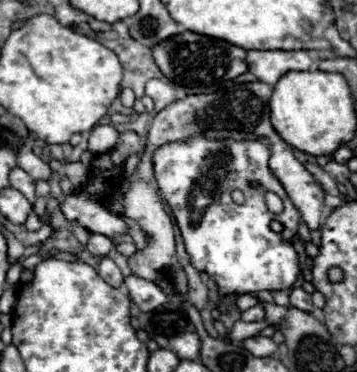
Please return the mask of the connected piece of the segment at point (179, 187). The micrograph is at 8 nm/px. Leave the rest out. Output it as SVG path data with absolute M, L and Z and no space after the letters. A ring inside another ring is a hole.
M204 136L162 144L152 154L160 196L172 208L190 262L198 272L206 272L214 278L218 294L288 290L300 274L294 246L282 242L296 236L300 212L290 202L280 180L270 172L268 158L270 148L262 140L208 140ZM234 190L244 192L244 206L232 200ZM266 192L274 192L282 198L282 214L276 216L268 212L264 202ZM274 218L284 226L280 234L270 230Z

